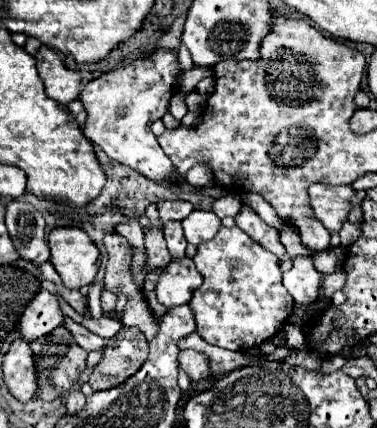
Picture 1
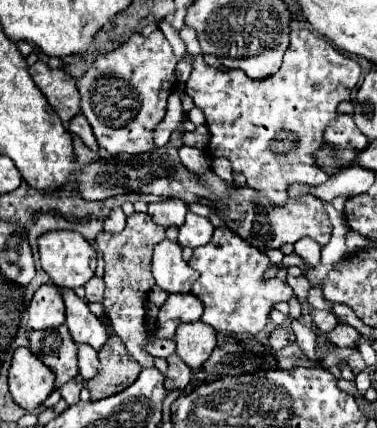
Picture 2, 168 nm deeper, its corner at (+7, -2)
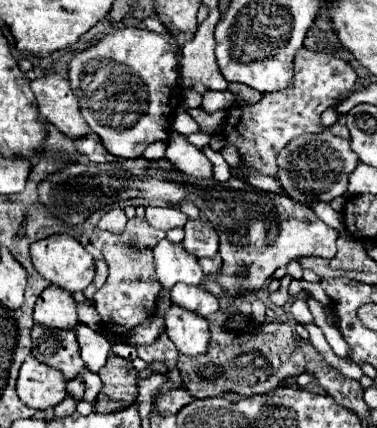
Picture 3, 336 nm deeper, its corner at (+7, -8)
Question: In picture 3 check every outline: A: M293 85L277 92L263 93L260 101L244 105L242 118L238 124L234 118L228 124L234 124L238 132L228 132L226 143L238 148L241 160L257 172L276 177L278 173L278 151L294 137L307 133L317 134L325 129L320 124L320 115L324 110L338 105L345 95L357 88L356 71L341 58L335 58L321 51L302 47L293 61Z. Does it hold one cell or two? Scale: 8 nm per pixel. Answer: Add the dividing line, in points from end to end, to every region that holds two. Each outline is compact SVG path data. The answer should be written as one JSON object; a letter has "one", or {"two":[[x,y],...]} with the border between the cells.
{"A":"one"}

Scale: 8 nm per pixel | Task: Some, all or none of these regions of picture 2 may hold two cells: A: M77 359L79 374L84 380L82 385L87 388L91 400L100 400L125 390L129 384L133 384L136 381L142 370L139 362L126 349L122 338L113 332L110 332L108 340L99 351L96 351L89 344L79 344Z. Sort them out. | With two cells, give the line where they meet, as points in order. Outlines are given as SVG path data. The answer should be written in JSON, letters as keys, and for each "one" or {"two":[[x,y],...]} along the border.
{"A":{"two":[[98,351],[98,370],[91,378],[84,381]]}}

